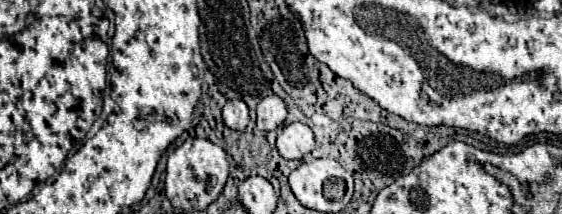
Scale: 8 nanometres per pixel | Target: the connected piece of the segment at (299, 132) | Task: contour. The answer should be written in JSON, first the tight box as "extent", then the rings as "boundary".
{"extent":[278,122,314,160],"boundary":[[[292,122],[278,130],[278,152],[286,160],[302,160],[314,150],[314,134],[302,122]]]}

